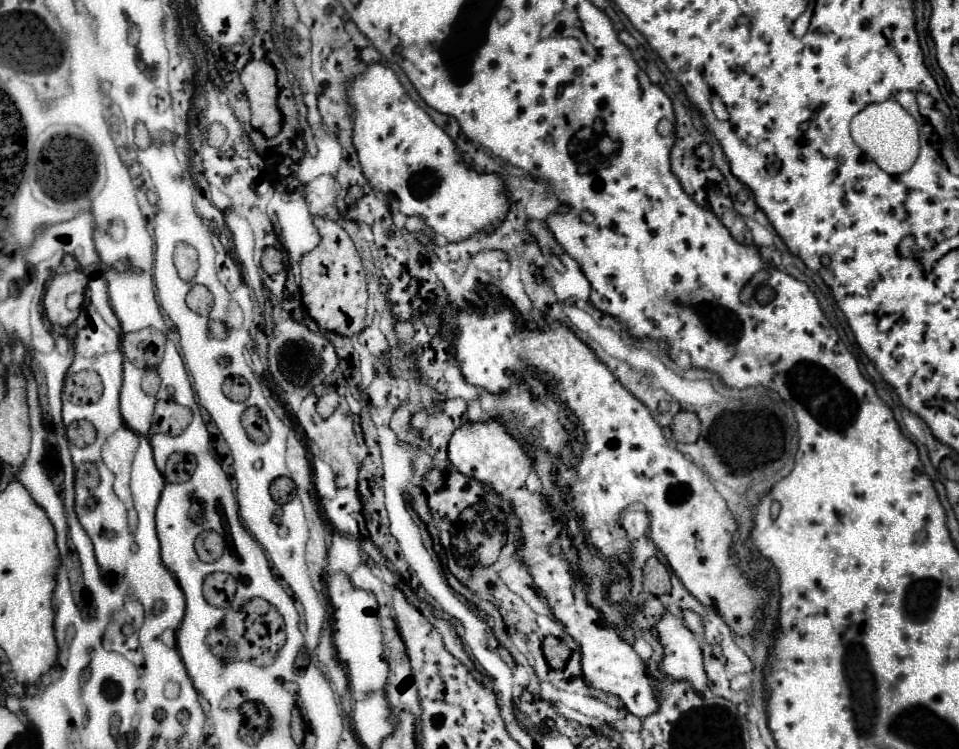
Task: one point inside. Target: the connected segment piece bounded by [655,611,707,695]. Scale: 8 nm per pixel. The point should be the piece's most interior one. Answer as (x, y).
(681, 661)

